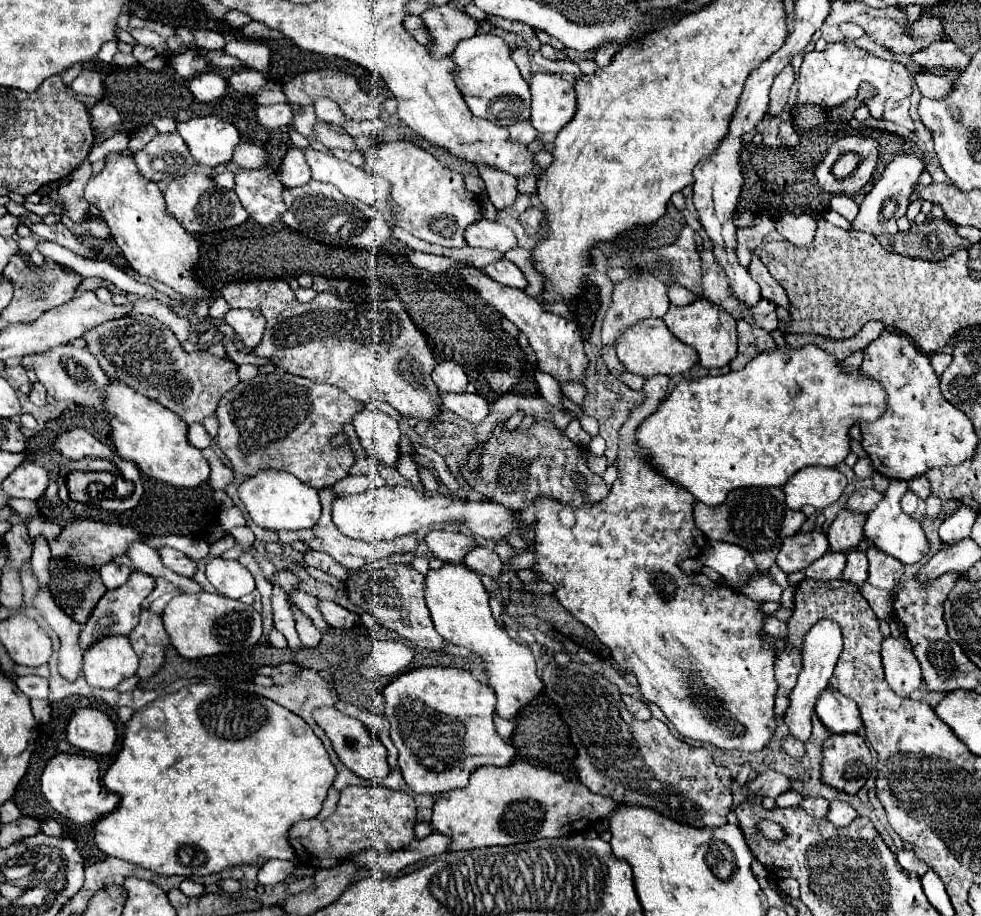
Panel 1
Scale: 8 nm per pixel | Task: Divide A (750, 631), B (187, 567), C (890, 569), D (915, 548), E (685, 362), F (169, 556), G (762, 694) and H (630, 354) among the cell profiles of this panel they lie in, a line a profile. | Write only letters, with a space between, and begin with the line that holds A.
A G
B F
C
D
E H

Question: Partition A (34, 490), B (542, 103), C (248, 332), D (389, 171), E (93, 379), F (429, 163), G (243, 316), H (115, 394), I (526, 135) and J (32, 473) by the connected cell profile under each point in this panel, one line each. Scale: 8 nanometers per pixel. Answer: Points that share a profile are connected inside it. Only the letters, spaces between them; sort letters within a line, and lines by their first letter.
A J
B
C G
D F
E
H
I

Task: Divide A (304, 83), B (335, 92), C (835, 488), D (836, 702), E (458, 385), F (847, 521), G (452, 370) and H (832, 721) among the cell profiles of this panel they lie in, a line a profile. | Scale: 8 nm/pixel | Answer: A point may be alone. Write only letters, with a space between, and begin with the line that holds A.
A B
C
D H
E G
F

